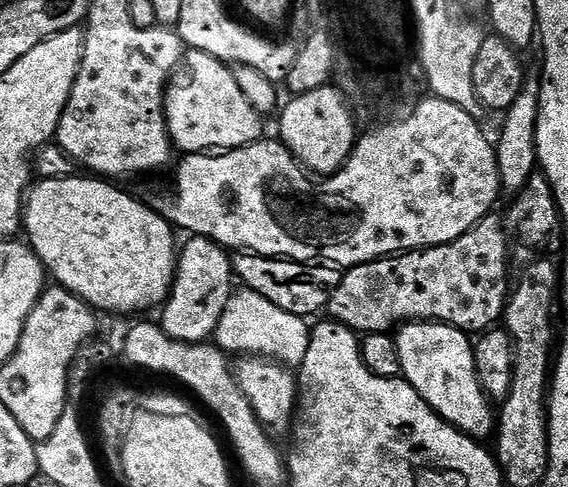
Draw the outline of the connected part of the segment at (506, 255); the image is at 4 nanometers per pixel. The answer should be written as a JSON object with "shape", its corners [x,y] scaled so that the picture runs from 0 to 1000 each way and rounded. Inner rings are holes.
{"shape":[[[871,439],[856,444],[845,460],[838,460],[817,485],[789,501],[762,505],[761,509],[739,509],[736,517],[713,517],[694,530],[658,534],[648,542],[630,542],[625,550],[609,552],[604,559],[600,587],[593,587],[593,595],[583,606],[583,618],[576,622],[572,634],[574,647],[588,657],[592,665],[606,665],[609,674],[616,674],[627,686],[651,686],[655,682],[687,684],[690,678],[725,661],[771,661],[789,665],[824,686],[849,686],[870,676],[884,659],[886,645],[893,637],[893,610],[896,606],[896,593],[903,583],[901,569],[893,569],[900,559],[900,509],[893,503],[893,476],[886,470],[886,460],[877,452],[875,444]]]}

